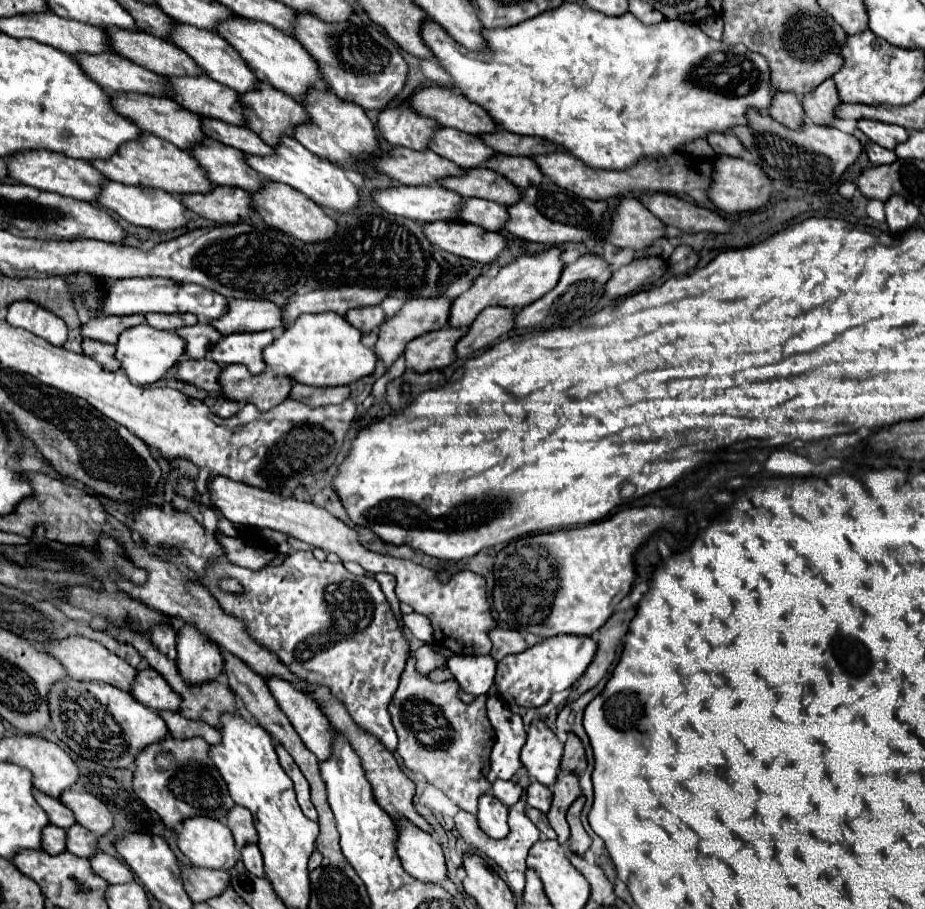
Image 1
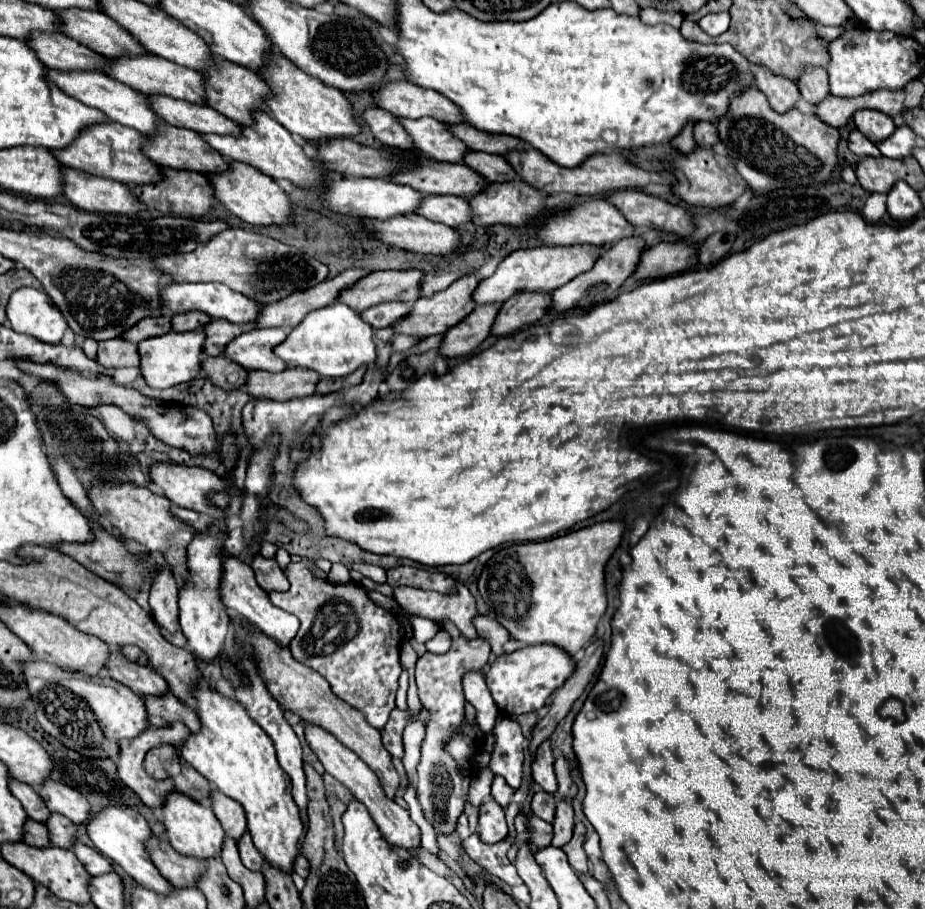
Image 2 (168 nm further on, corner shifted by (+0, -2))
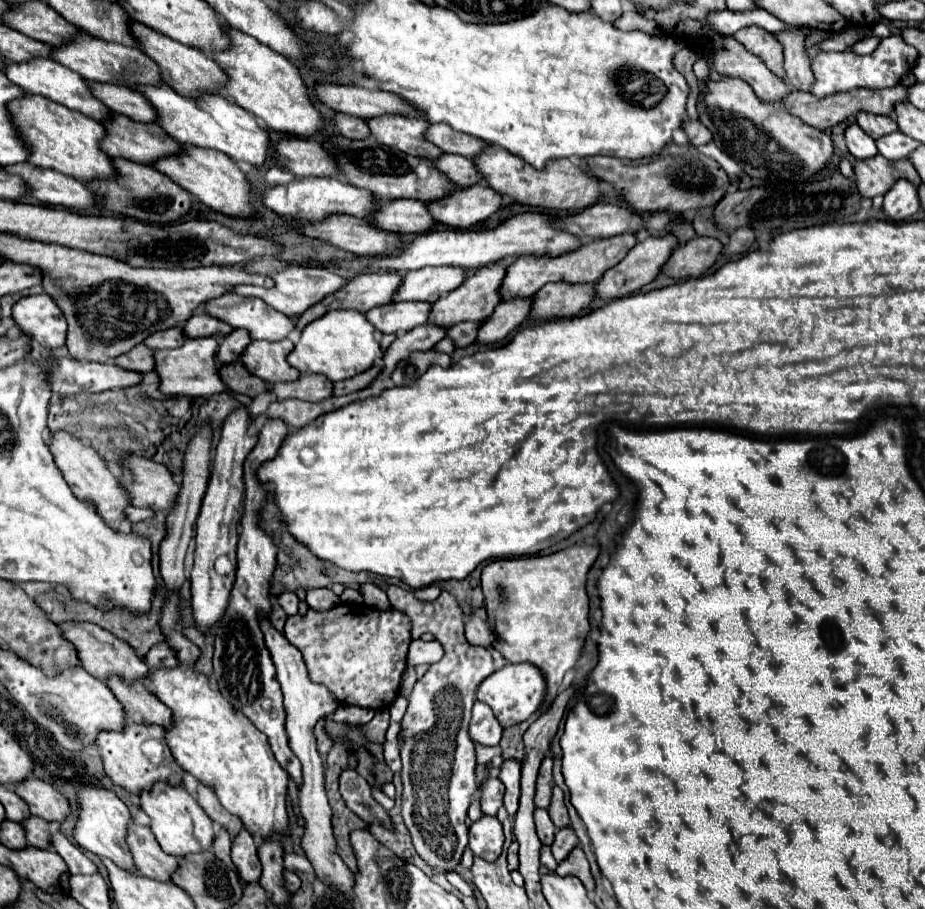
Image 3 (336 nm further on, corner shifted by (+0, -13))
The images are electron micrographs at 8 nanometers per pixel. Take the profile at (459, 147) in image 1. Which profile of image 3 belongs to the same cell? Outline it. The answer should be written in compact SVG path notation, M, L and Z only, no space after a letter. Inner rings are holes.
M378 116L366 120L372 134L380 144L398 148L416 158L428 158L436 162L444 152L426 140L426 120L406 118L406 116Z

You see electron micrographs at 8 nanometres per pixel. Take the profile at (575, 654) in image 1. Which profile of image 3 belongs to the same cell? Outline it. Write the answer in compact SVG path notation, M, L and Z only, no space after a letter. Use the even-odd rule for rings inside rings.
M506 664L502 670L490 674L482 684L476 698L488 704L494 710L494 716L502 724L502 728L510 728L532 718L546 698L546 680L542 680L542 672L534 668L534 664Z

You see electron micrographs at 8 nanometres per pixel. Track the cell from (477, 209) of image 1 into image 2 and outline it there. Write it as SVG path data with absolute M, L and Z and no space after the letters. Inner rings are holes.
M424 195L416 209L416 215L422 215L428 221L444 223L450 227L470 221L468 201L454 195Z

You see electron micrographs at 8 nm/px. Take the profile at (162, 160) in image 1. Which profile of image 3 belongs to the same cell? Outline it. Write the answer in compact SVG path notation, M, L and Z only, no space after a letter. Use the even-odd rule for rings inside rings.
M26 94L24 98L14 100L10 104L10 114L12 122L18 124L18 132L22 134L24 142L30 144L32 154L28 160L32 160L34 166L52 168L80 182L114 180L118 176L112 158L100 148L100 142L108 136L100 122L34 94Z

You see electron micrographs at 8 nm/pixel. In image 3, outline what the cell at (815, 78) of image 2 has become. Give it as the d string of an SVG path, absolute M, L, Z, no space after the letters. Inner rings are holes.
M780 32L776 36L784 46L784 66L792 88L800 92L810 92L814 84L814 72L804 48L804 32Z

